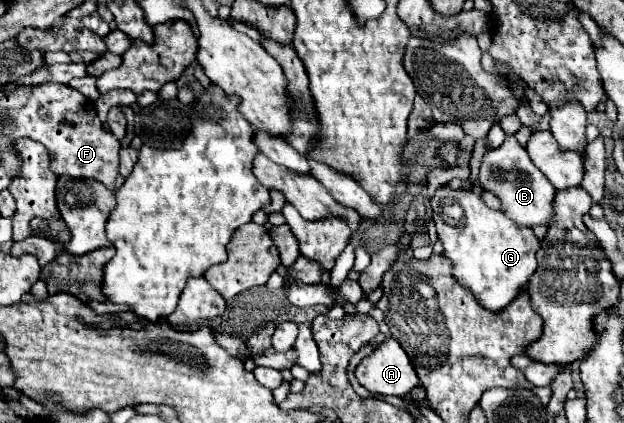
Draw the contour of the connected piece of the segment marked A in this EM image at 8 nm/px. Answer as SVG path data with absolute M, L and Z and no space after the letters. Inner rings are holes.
M386 339L354 369L360 385L378 395L408 395L418 387L418 375L396 339Z

